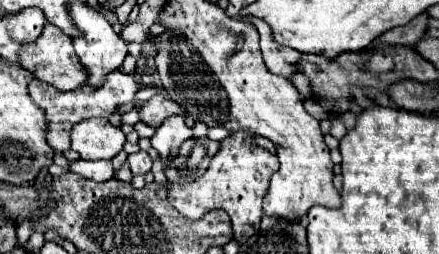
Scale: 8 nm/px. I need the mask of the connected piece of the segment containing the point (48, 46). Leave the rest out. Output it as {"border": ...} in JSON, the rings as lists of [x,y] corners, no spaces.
{"border":[[[49,22],[45,24],[43,34],[31,46],[23,46],[23,50],[19,50],[19,62],[35,78],[55,86],[57,90],[75,90],[75,88],[83,86],[87,82],[87,78],[89,78],[85,66],[79,62],[77,54],[73,52],[71,38],[67,34],[63,34],[57,26],[49,24]]]}

